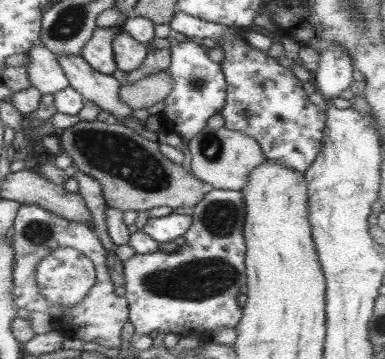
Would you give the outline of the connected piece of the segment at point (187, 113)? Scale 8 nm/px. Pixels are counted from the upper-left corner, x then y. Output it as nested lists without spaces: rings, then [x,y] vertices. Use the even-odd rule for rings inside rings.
[[[190,39],[184,42],[174,42],[168,48],[170,64],[166,68],[171,76],[173,87],[162,100],[165,107],[159,113],[161,130],[169,134],[177,134],[180,138],[189,140],[206,126],[207,118],[215,112],[220,112],[225,105],[226,84],[219,63],[211,62],[205,50]]]

